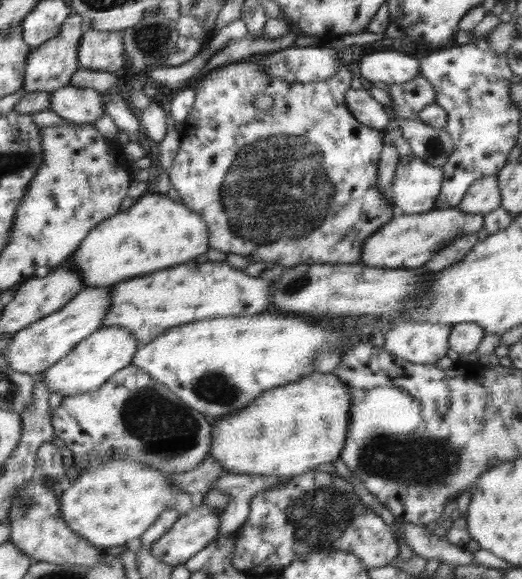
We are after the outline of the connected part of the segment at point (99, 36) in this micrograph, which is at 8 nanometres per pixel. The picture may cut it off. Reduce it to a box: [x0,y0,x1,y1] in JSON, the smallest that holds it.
[77,30,125,73]

